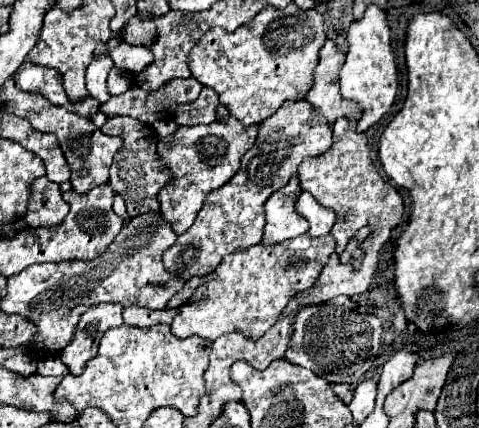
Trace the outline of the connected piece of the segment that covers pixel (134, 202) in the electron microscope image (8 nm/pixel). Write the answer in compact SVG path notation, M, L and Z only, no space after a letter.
M113 117L113 119L105 121L101 131L107 135L119 135L123 139L123 147L115 155L113 165L111 165L109 185L113 187L113 191L117 195L121 195L125 199L129 219L143 215L143 213L149 213L149 211L159 211L157 193L171 179L171 173L157 157L157 151L155 151L155 147L157 147L155 135L157 133L153 131L153 127L139 123L137 119L131 119L131 117Z

